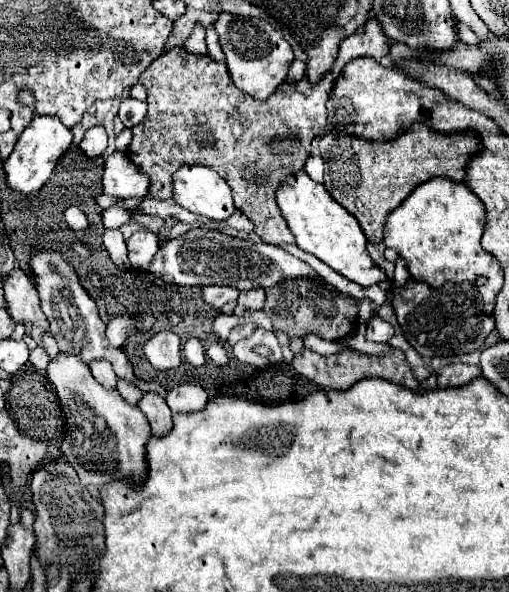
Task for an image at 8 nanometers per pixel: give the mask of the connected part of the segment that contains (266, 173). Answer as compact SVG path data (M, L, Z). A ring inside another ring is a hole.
M369 17L369 21L357 29L353 35L349 35L347 39L343 39L343 43L339 45L339 57L335 61L335 67L331 73L327 73L321 83L311 85L307 79L299 81L299 83L283 83L279 87L279 91L275 91L275 95L271 95L271 99L263 101L263 103L255 103L255 99L251 99L249 95L243 95L229 77L229 71L225 67L225 63L217 63L207 55L193 55L183 47L173 47L167 53L159 55L139 77L139 83L143 87L147 87L147 117L141 125L133 127L133 139L131 145L127 149L127 157L131 159L131 163L137 167L139 173L147 175L149 179L149 193L145 197L133 197L133 199L121 199L117 205L127 209L131 215L143 213L139 207L139 203L143 199L159 199L159 201L167 201L173 197L173 175L183 167L183 165L205 165L209 169L219 171L219 175L227 181L227 185L233 191L233 199L235 199L235 207L247 215L253 225L255 225L255 233L261 237L261 241L265 243L273 243L273 245L281 245L281 243L295 243L285 219L281 219L279 215L279 207L275 203L275 187L279 187L279 183L291 173L291 171L299 171L303 169L303 163L307 159L307 155L311 153L311 141L327 127L327 109L325 103L329 99L329 91L333 87L333 81L339 77L339 71L343 69L345 63L349 63L355 57L371 57L375 61L381 61L383 55L389 55L389 37L383 33L383 27L379 27L381 23L375 17Z

